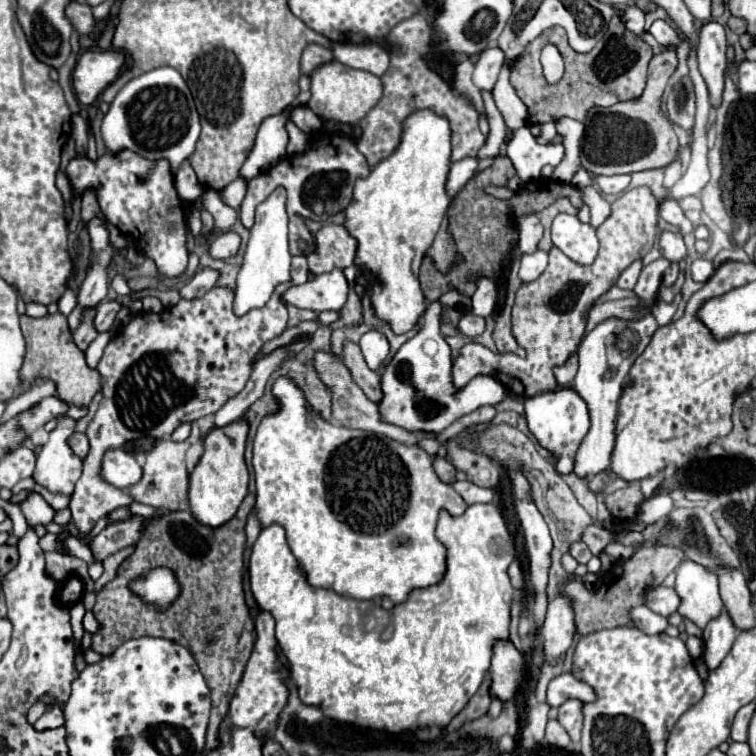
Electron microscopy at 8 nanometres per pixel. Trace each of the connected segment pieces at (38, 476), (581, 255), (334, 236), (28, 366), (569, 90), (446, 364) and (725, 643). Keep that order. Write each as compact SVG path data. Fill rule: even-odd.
M62 417L36 457L34 479L52 493L72 493L82 475L84 461L68 445L72 433L76 433L76 419Z
M558 213L552 223L552 241L554 245L580 265L590 265L598 253L596 229L588 223L582 223L576 215Z
M324 225L316 233L318 251L308 253L308 269L310 273L326 273L334 267L350 267L356 259L358 241L348 233L344 225Z
M62 313L44 315L44 317L28 317L20 315L20 327L26 339L26 359L22 367L22 381L32 385L36 377L52 379L58 385L58 395L72 405L90 405L94 395L100 391L100 373L86 365L84 353L76 347L72 339L72 331L68 327L68 319Z
M614 17L604 33L604 37L598 41L598 45L582 55L576 53L566 39L564 29L550 27L540 37L530 41L524 47L524 53L516 59L510 75L510 83L516 89L518 97L522 97L528 105L530 119L528 123L546 123L546 121L558 121L560 117L572 117L578 121L584 121L588 111L594 107L612 107L620 101L638 99L646 87L646 71L648 63L652 59L652 49L648 43L644 43L638 35L630 33L618 17ZM544 45L556 45L562 53L562 59L566 63L566 73L558 81L558 85L546 85L542 73L540 73L540 51Z
M434 301L424 313L422 329L398 349L398 353L392 357L392 361L382 373L384 401L380 401L378 405L380 415L384 417L384 421L400 425L414 433L424 429L442 433L450 423L454 423L462 415L468 415L482 405L496 405L506 395L500 381L496 381L496 377L490 375L474 377L462 391L452 389L450 379L452 351L438 329L440 329L440 303Z
M722 611L704 627L704 661L708 669L716 669L716 665L720 665L720 661L728 655L728 649L732 649L734 645L736 633L738 629L734 627L726 611Z

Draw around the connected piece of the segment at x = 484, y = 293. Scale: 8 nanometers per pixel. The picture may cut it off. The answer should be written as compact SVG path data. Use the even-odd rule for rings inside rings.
M488 277L476 279L476 291L472 295L472 313L480 317L488 317L494 313L498 301L498 289L496 283Z

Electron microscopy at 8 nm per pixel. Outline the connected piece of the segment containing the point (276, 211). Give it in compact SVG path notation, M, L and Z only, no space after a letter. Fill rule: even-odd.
M276 187L266 201L256 207L254 225L250 229L250 239L246 245L244 261L236 279L234 289L234 313L238 317L246 315L254 307L264 307L272 297L274 289L280 283L290 281L290 261L292 255L288 253L288 215L286 215L286 191Z

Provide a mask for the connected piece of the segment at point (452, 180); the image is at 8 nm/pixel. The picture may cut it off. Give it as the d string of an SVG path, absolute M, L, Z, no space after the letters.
M464 157L456 163L452 163L450 177L448 177L448 195L456 195L478 171L478 157Z

